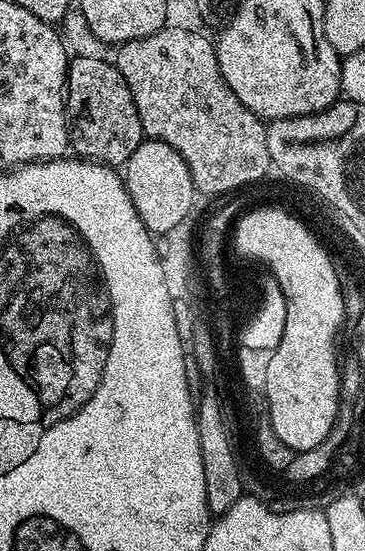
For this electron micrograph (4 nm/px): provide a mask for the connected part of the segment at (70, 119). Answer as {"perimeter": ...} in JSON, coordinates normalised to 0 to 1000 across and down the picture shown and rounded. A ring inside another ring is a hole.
{"perimeter":[[[227,100],[197,105],[184,116],[178,192],[192,265],[208,283],[241,292],[334,305],[397,250],[364,169],[312,118],[266,120],[266,109]]]}

